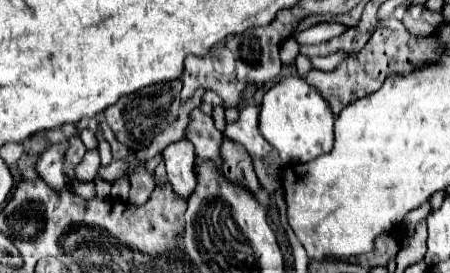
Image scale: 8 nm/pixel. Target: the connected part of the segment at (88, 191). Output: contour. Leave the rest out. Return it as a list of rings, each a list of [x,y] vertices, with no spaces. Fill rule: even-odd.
[[[72,179],[72,183],[68,181],[66,187],[72,189],[82,199],[92,199],[94,197],[94,181],[78,181],[78,179]]]

